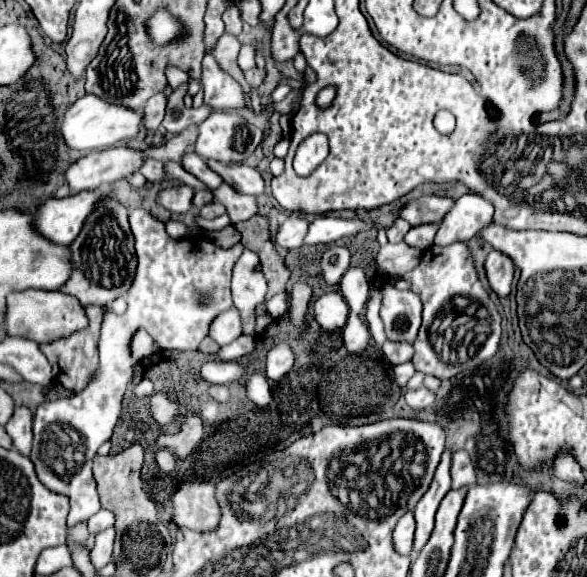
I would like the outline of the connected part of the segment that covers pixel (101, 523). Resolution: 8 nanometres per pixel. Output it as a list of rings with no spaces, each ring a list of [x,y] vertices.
[[[101,510],[101,512],[97,512],[97,514],[93,515],[88,520],[89,537],[86,546],[93,546],[95,536],[101,532],[101,530],[113,526],[113,522],[115,522],[115,516],[113,516],[113,512],[109,512],[109,510]]]

